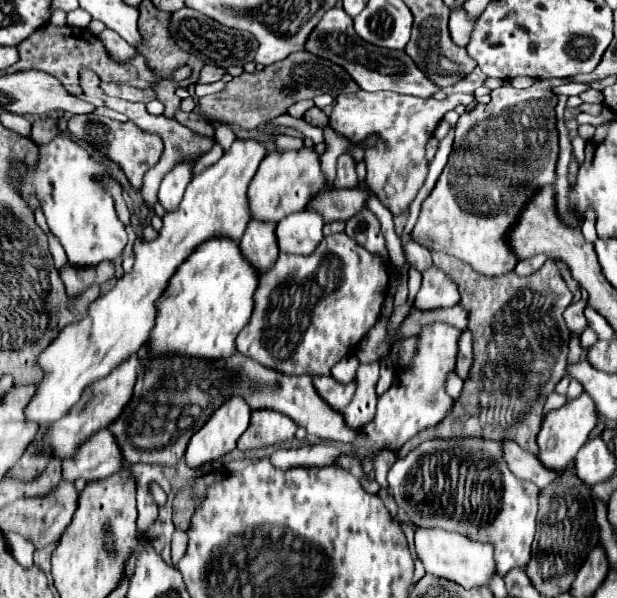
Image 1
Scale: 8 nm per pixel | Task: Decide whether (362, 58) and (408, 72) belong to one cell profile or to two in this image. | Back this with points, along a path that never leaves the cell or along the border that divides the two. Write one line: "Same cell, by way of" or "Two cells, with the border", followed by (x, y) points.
Same cell, by way of (384, 70)

